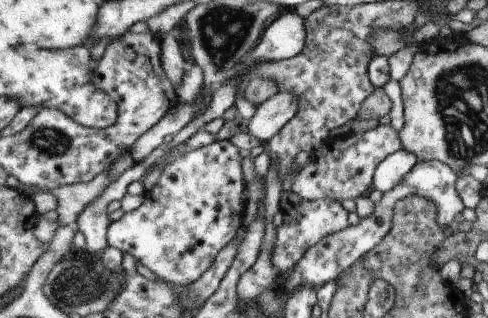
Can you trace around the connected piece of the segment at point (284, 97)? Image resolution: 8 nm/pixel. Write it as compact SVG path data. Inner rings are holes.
M278 92L256 108L248 125L248 133L262 144L268 143L295 118L299 111L299 100L293 92Z

